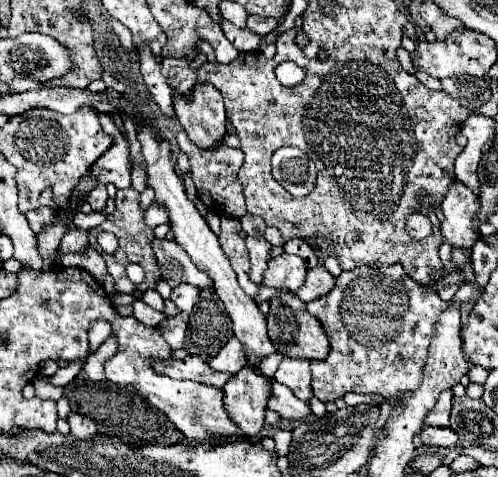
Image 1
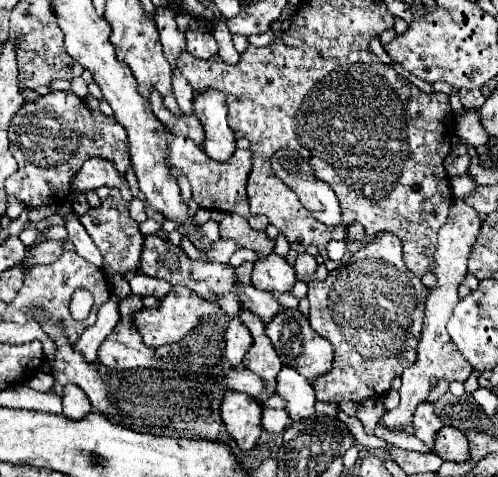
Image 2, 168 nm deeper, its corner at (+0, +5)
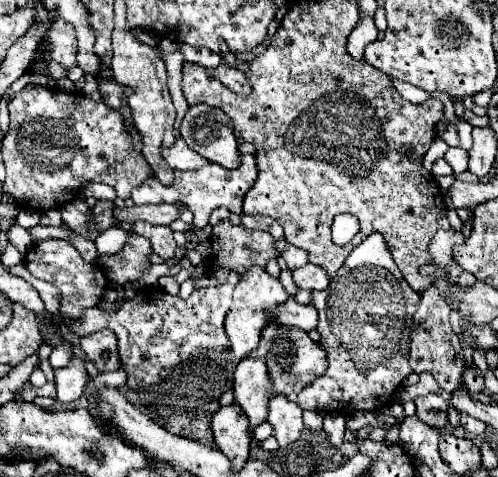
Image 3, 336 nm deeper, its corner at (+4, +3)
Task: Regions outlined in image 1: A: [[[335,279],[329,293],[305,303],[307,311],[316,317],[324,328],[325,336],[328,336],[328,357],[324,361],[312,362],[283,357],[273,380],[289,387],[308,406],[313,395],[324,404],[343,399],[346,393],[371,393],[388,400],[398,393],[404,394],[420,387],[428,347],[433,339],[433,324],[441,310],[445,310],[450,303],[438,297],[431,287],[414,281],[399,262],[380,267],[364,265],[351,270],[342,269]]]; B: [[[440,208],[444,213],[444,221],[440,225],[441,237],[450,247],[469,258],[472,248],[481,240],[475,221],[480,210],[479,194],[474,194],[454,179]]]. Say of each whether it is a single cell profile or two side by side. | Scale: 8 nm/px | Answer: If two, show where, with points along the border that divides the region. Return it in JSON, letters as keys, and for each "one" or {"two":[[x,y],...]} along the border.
{"A":{"two":[[310,362],[310,383],[313,394]]},"B":"one"}

